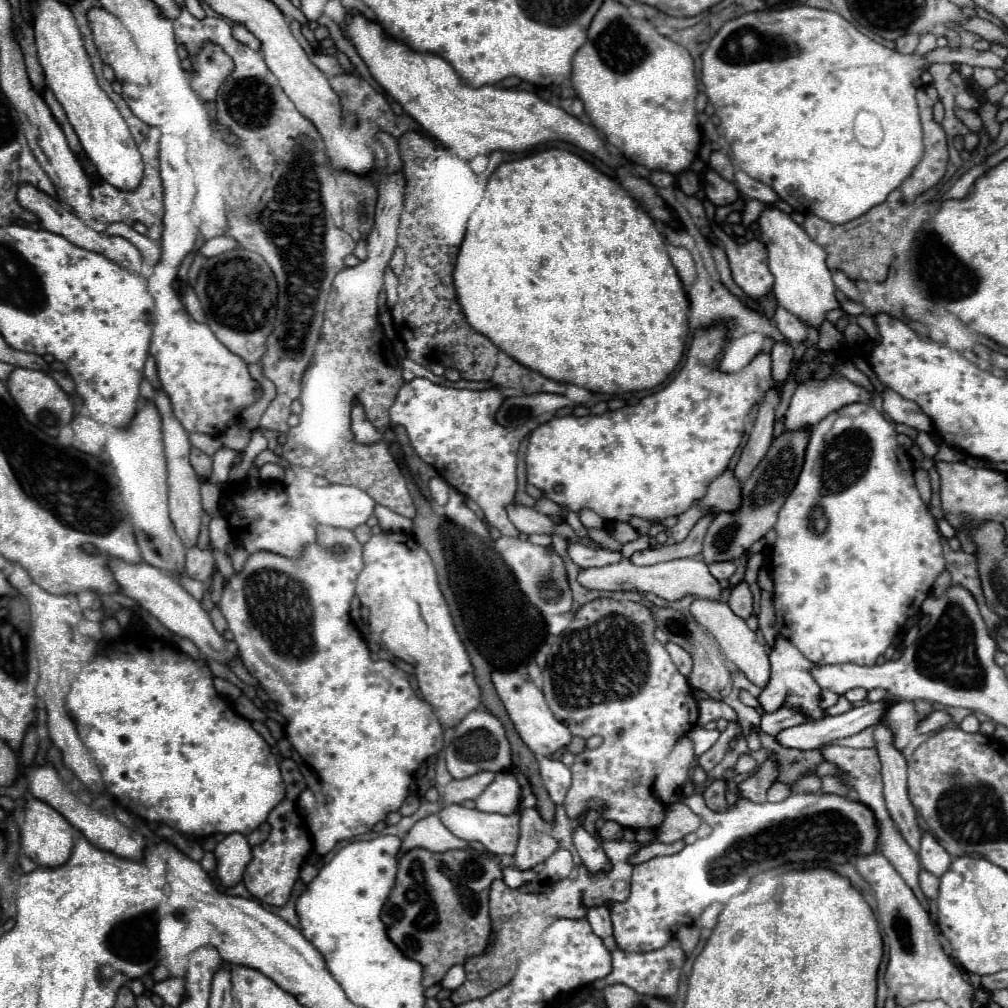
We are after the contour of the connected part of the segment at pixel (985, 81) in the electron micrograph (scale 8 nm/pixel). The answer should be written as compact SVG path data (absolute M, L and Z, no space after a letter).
M976 67L974 69L974 83L980 85L980 89L990 89L992 85L996 85L1000 79L996 77L994 69L984 69L984 67Z

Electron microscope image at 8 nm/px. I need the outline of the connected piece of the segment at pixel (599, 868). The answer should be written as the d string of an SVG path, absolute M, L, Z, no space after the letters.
M578 827L578 829L574 831L574 845L576 845L578 855L582 857L584 867L586 867L592 875L610 871L610 861L608 861L606 853L604 853L600 841L596 841L590 833L586 833L584 827Z

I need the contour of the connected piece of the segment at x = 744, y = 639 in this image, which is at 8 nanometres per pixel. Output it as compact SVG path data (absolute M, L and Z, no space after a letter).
M694 599L692 607L690 607L692 617L704 627L708 629L716 641L720 643L722 651L726 653L726 657L758 687L766 687L770 681L770 659L768 653L764 649L762 643L758 643L758 637L754 631L748 629L746 621L736 617L732 613L732 609L728 607L728 603L720 603L720 601L710 601L710 599Z

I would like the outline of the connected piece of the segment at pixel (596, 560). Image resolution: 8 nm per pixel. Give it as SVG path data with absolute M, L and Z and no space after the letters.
M568 543L568 557L582 569L586 567L602 567L610 563L618 563L622 559L620 553L612 553L606 549L592 549L582 543Z

